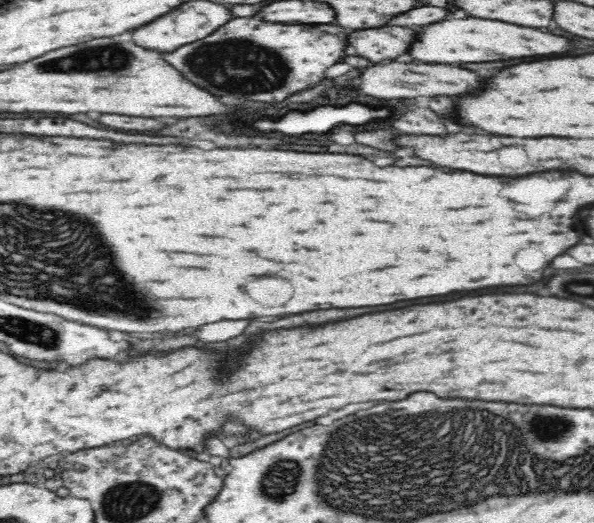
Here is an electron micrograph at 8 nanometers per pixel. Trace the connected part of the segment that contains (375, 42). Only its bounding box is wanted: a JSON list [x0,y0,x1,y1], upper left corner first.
[346,26,410,62]

